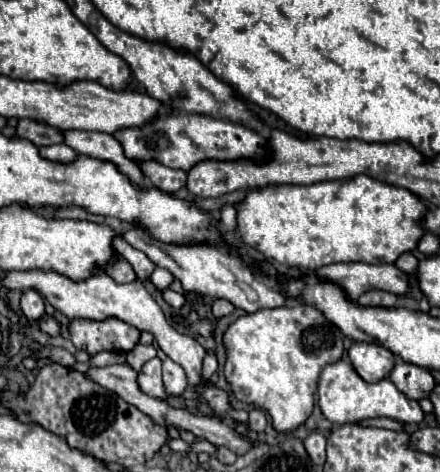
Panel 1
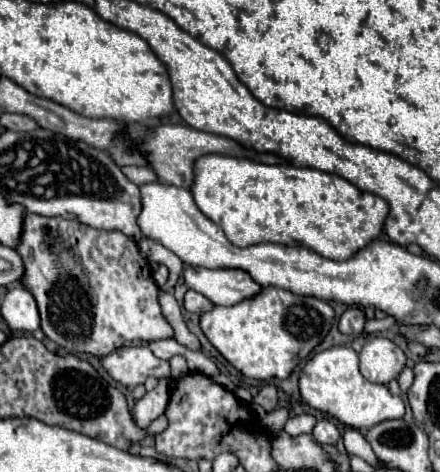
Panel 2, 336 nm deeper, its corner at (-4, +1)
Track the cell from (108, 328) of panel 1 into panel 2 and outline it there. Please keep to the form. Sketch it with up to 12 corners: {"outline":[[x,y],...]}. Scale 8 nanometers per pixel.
{"outline":[[26,214],[42,330],[106,356],[172,338],[136,242]]}

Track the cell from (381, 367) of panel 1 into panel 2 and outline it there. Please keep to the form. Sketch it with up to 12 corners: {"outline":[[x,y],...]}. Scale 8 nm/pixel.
{"outline":[[376,336],[360,350],[366,380],[388,384],[406,354]]}

